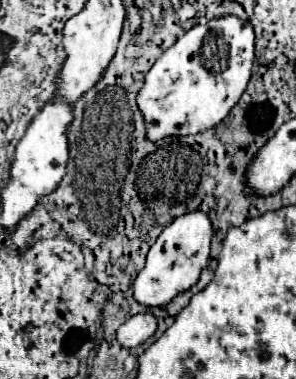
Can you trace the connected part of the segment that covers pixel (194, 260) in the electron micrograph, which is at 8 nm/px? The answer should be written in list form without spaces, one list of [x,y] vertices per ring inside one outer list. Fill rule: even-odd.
[[[201,211],[181,215],[171,225],[167,225],[159,233],[157,241],[151,245],[147,253],[147,263],[133,283],[135,301],[145,307],[163,307],[171,303],[179,293],[189,291],[199,281],[199,273],[205,261],[209,261],[211,237],[213,237],[211,221]]]

